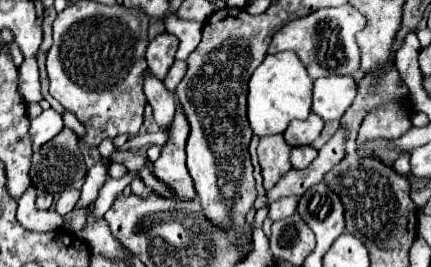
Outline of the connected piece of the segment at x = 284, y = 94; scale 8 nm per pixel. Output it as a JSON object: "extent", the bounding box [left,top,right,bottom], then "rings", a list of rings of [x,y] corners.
{"extent":[248,51,312,137],"rings":[[[294,51],[268,55],[250,77],[248,83],[248,121],[258,137],[284,133],[292,119],[306,119],[310,115],[312,77]]]}

